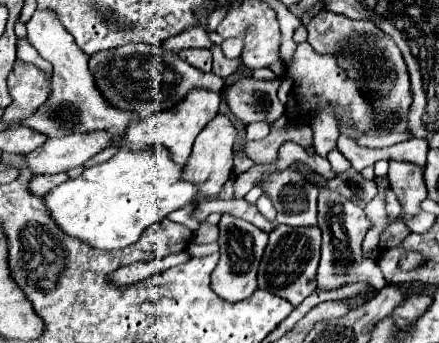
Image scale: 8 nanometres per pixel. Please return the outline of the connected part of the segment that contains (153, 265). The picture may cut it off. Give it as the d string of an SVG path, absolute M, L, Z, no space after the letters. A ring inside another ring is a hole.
M179 252L179 254L169 254L167 258L161 258L161 260L147 260L147 262L135 262L135 264L129 264L129 266L121 266L117 268L115 272L109 274L109 282L117 288L123 288L123 286L131 286L131 284L137 284L137 282L143 282L171 266L177 266L177 264L183 264L191 258L191 254L185 252Z

